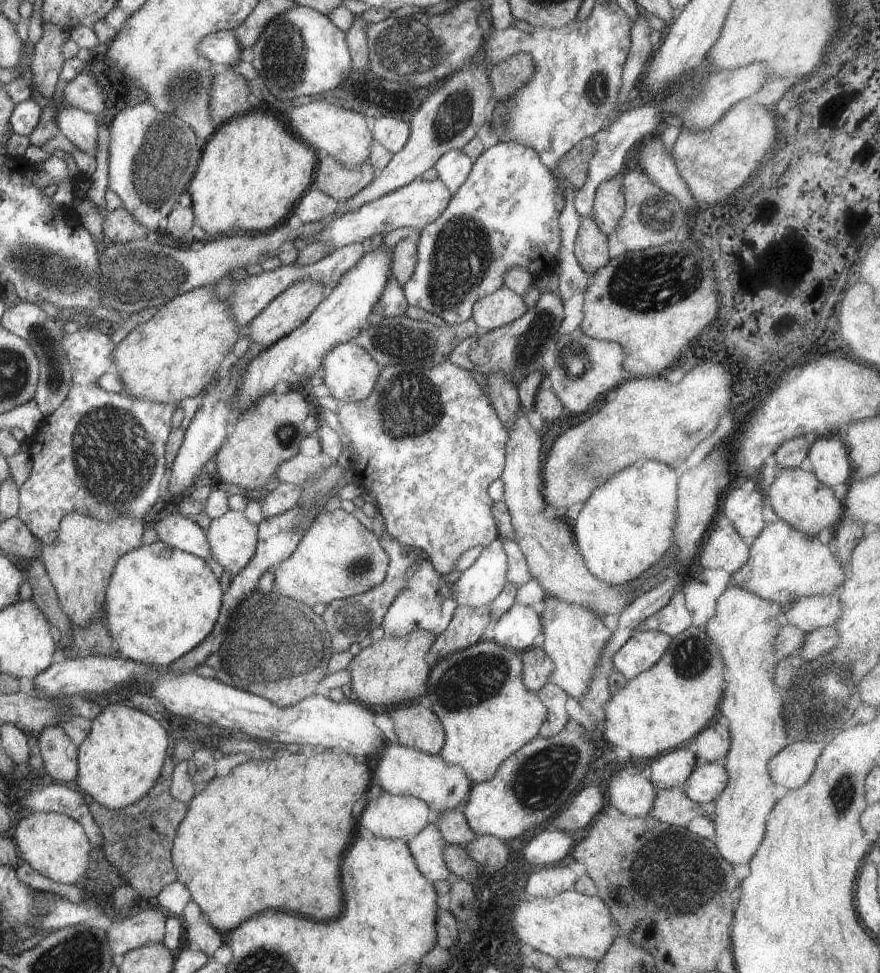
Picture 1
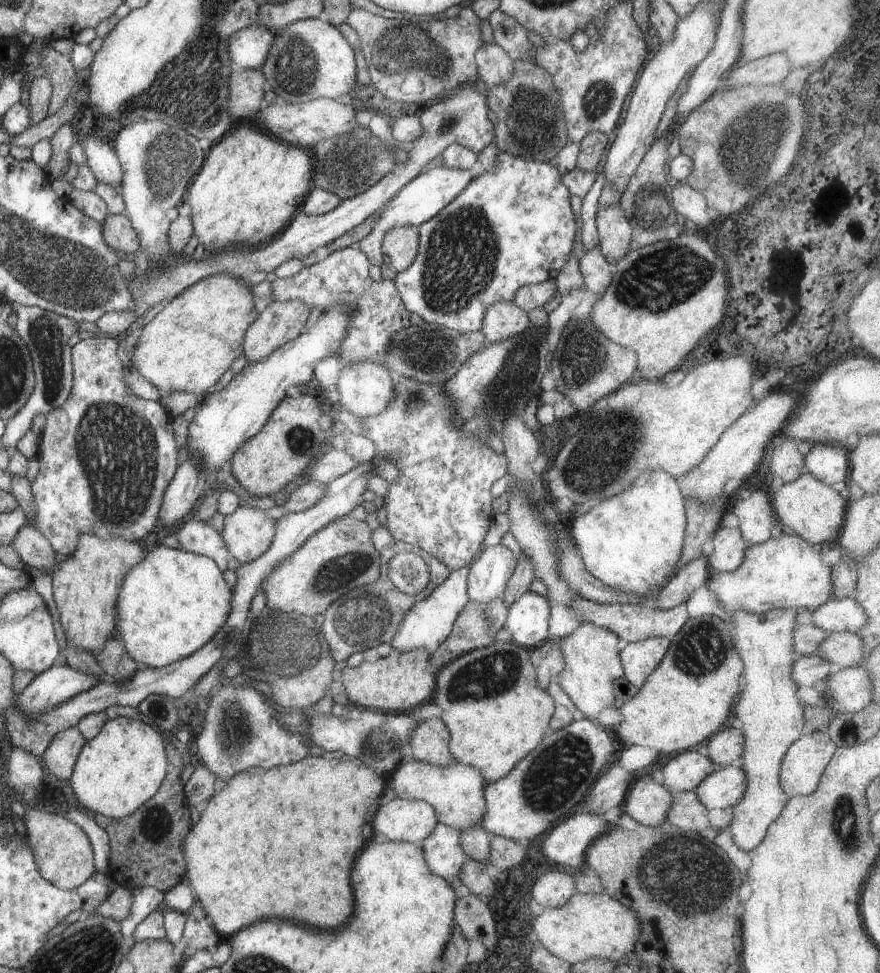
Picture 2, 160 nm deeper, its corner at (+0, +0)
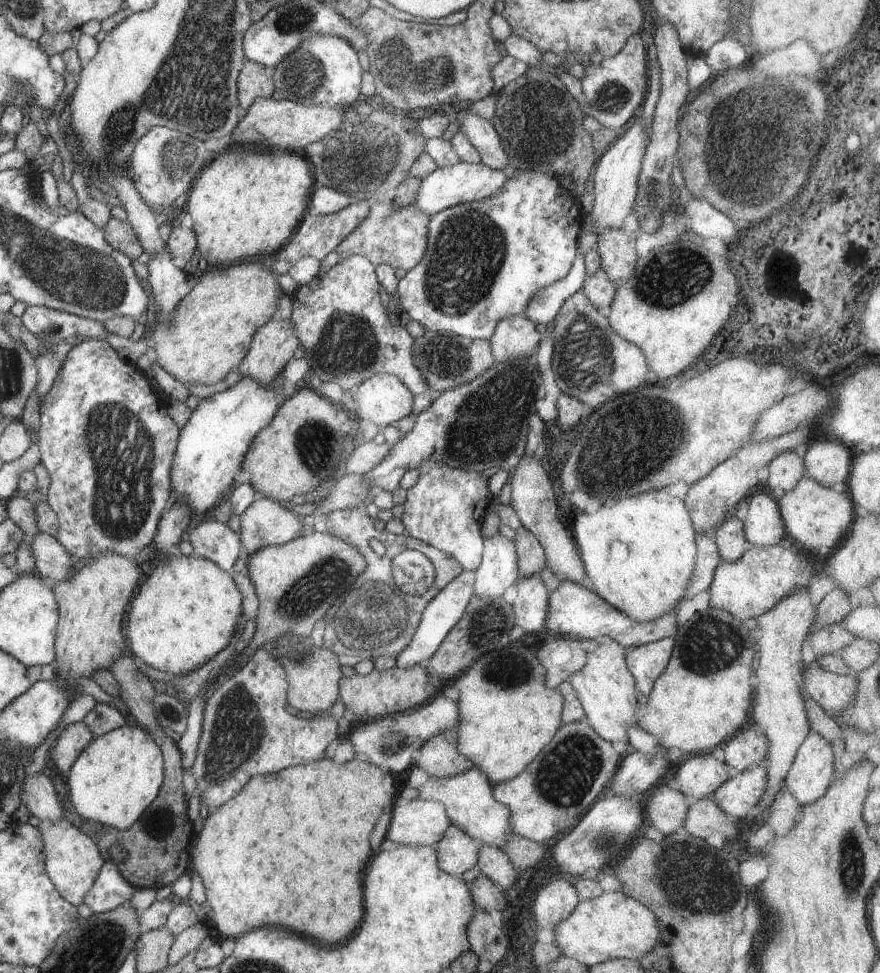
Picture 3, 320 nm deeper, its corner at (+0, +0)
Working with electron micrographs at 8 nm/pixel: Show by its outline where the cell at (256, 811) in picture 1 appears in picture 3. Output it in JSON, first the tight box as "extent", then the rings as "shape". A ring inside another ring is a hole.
{"extent":[190,757,401,944],"shape":[[[326,757],[316,764],[292,766],[292,768],[286,768],[284,772],[278,772],[278,774],[272,774],[272,776],[256,776],[256,780],[248,780],[252,784],[246,784],[240,790],[240,794],[236,794],[226,804],[222,804],[216,810],[209,812],[204,828],[199,834],[195,834],[196,840],[192,844],[190,869],[197,872],[202,878],[208,906],[213,912],[210,916],[214,923],[210,924],[210,927],[216,929],[216,932],[220,932],[220,936],[224,939],[233,940],[260,928],[260,926],[286,926],[294,932],[312,936],[316,940],[328,942],[328,944],[340,944],[340,942],[348,940],[348,936],[352,932],[356,932],[356,928],[360,926],[360,920],[364,916],[362,880],[364,880],[368,860],[372,858],[370,834],[376,826],[376,820],[384,812],[384,806],[397,803],[397,795],[401,786],[400,780],[396,780],[396,778],[382,768],[365,761],[362,762],[357,758],[344,764],[338,764],[338,762]]]}

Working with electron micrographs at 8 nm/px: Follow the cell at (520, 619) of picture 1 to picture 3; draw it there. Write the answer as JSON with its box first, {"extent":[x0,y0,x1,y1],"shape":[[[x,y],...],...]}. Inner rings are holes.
{"extent":[512,576,549,634],"shape":[[[530,576],[517,582],[516,600],[512,604],[515,616],[515,625],[520,626],[525,634],[540,634],[546,630],[546,618],[548,618],[549,594],[544,586],[544,580],[540,576]]]}

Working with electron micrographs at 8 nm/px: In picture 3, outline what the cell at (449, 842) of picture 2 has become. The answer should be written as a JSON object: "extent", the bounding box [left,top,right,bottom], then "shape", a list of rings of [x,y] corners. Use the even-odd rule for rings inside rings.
{"extent":[438,825,481,876],"shape":[[[451,825],[438,842],[438,868],[446,874],[462,876],[478,861],[478,848],[481,843],[465,834],[460,828]]]}

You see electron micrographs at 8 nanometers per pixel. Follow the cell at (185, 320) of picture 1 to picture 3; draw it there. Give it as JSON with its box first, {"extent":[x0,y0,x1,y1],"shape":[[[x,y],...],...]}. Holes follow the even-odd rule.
{"extent":[150,262,282,386],"shape":[[[260,262],[252,264],[238,264],[238,266],[224,266],[209,268],[203,272],[198,283],[186,296],[180,300],[178,306],[174,306],[174,316],[168,324],[162,324],[157,320],[155,330],[150,338],[153,348],[152,361],[155,360],[176,380],[188,386],[188,384],[214,385],[218,380],[226,378],[230,370],[237,370],[243,363],[244,356],[248,355],[248,348],[252,344],[252,336],[256,336],[268,320],[272,320],[278,302],[282,298],[282,288],[278,284],[278,278]]]}

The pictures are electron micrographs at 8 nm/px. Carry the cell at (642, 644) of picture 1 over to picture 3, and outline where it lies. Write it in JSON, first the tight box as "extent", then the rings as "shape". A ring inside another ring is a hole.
{"extent":[625,637,675,698],"shape":[[[672,637],[636,647],[625,655],[628,670],[634,678],[636,692],[648,698],[654,680],[666,670],[672,656],[675,640]]]}

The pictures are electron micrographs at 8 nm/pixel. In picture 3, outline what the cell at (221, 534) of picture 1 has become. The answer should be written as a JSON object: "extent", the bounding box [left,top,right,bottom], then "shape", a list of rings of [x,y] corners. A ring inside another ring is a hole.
{"extent":[238,496,305,556],"shape":[[[258,496],[248,508],[240,514],[240,533],[238,538],[242,542],[244,556],[252,556],[258,550],[268,546],[283,546],[305,533],[305,526],[300,521],[300,516],[289,509],[288,505],[279,501]]]}

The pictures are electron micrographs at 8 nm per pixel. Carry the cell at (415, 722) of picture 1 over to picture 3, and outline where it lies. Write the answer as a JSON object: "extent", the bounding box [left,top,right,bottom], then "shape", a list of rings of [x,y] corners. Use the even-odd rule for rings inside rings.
{"extent":[416,730,474,778],"shape":[[[442,730],[428,738],[422,748],[416,766],[424,769],[430,777],[446,778],[466,773],[474,764],[458,753],[458,734]]]}

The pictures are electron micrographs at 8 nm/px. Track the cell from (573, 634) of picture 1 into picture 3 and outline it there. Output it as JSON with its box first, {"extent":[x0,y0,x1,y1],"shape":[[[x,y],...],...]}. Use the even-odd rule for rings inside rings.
{"extent":[568,640,639,744],"shape":[[[616,640],[604,643],[592,642],[587,652],[584,668],[574,672],[568,678],[568,682],[576,690],[578,700],[584,708],[585,719],[596,734],[610,743],[628,744],[628,726],[639,727],[636,722],[639,706],[634,678],[625,660],[625,648],[617,644]]]}

